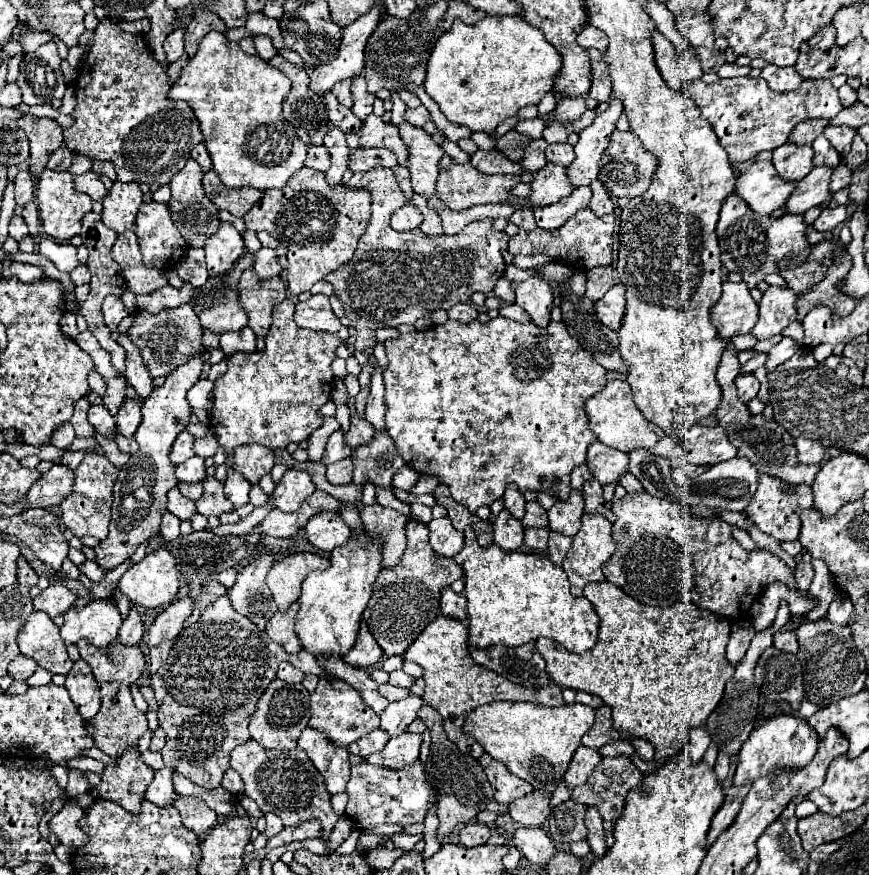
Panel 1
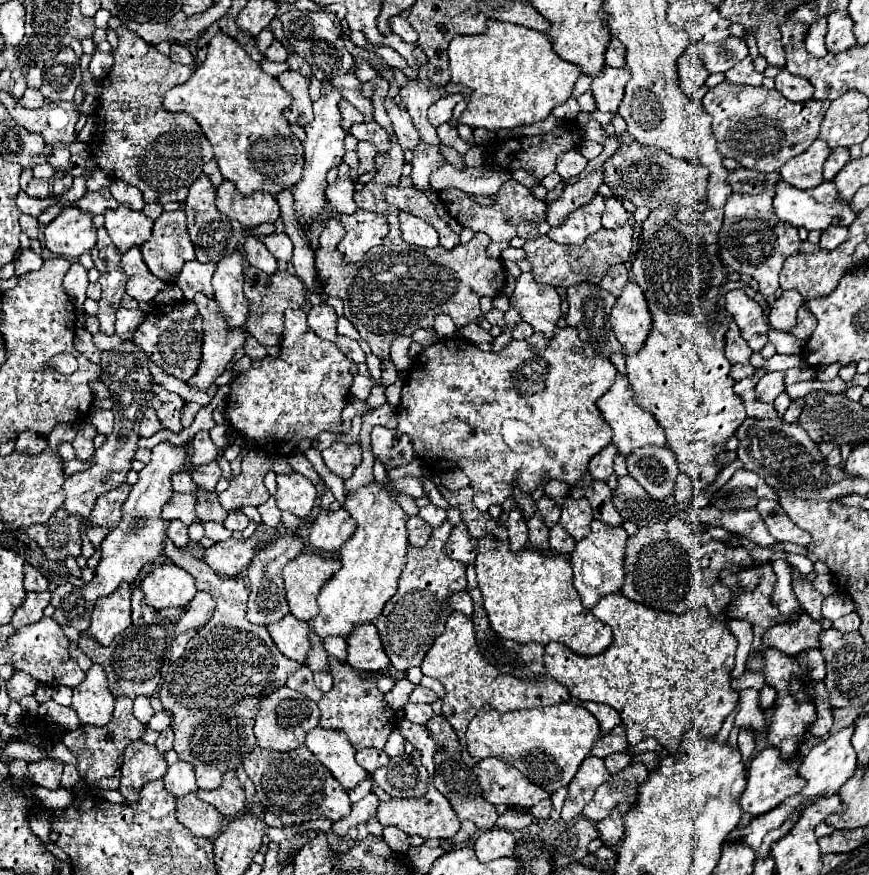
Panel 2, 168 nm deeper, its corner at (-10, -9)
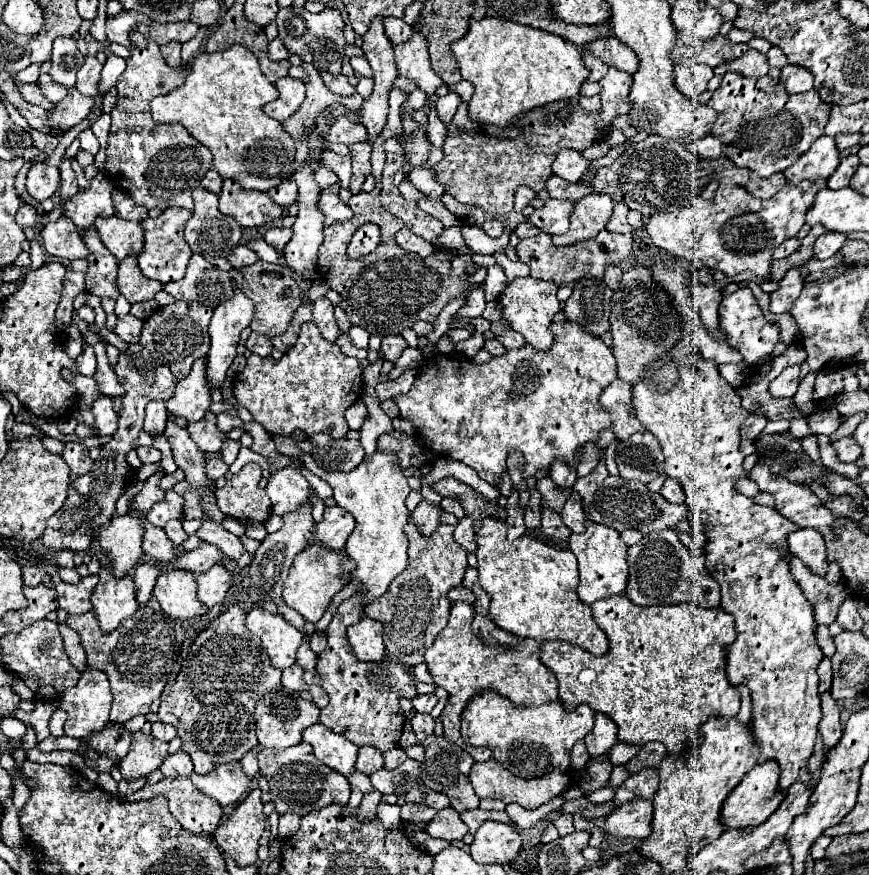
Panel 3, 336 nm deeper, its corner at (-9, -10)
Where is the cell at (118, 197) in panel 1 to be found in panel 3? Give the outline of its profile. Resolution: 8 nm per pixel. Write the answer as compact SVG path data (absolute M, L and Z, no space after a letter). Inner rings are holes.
M111 216L95 220L93 226L99 232L101 242L117 260L123 260L129 254L137 256L143 248L143 228L139 222L127 222L123 218Z

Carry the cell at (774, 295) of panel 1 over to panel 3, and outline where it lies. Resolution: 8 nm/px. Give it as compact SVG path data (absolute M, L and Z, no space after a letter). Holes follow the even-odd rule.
M793 266L793 268L789 268L785 272L783 280L779 282L779 288L775 292L771 292L771 306L769 306L769 310L773 314L789 312L793 302L799 298L801 288L803 288L803 276L801 276L799 268Z

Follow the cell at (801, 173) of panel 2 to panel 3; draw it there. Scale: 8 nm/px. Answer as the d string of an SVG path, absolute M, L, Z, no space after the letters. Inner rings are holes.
M821 136L811 150L807 150L791 168L785 170L785 176L791 184L799 184L811 178L829 178L839 164L839 150L831 136Z

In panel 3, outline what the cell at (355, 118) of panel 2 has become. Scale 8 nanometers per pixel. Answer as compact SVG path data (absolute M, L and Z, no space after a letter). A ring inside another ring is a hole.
M343 114L329 128L325 140L327 142L341 142L341 144L351 146L351 144L357 144L357 142L367 142L367 130L351 114Z

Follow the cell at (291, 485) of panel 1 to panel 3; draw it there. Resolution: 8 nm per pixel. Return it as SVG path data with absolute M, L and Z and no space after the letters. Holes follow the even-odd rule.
M291 466L273 474L265 490L273 502L273 512L277 516L285 516L287 512L293 512L303 502L307 502L311 494L309 482L303 478L303 474L297 468Z

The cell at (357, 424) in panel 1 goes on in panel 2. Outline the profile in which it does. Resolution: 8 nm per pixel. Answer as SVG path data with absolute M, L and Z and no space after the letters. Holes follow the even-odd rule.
M374 427L372 429L372 453L376 459L386 463L386 469L410 463L416 455L412 449L412 439L396 429Z

